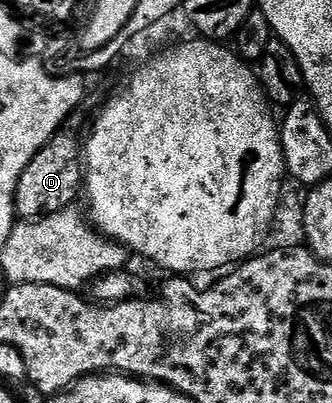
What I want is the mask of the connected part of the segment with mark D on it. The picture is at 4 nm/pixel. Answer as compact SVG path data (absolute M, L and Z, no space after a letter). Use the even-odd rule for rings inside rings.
M61 129L26 165L16 190L16 214L21 220L35 221L71 208L76 194L81 194L84 181L82 139L69 129Z

